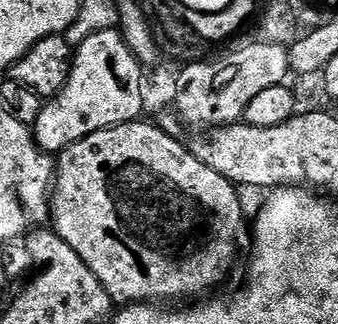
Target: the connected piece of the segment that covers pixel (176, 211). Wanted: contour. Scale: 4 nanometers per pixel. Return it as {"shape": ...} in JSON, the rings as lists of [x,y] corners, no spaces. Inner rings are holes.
{"shape":[[[154,122],[122,123],[109,129],[101,129],[97,133],[89,133],[81,141],[69,145],[64,151],[60,151],[55,164],[55,186],[51,196],[51,217],[53,230],[60,235],[67,244],[81,257],[85,265],[101,281],[101,285],[111,295],[112,300],[119,305],[130,305],[132,303],[154,303],[156,305],[166,304],[166,299],[191,299],[187,301],[199,301],[204,298],[227,274],[239,255],[239,250],[249,243],[249,219],[243,216],[243,203],[239,200],[240,192],[236,184],[231,183],[221,173],[209,169],[196,155],[191,152],[190,146],[182,147],[180,141],[174,135],[167,135],[163,128]]]}

